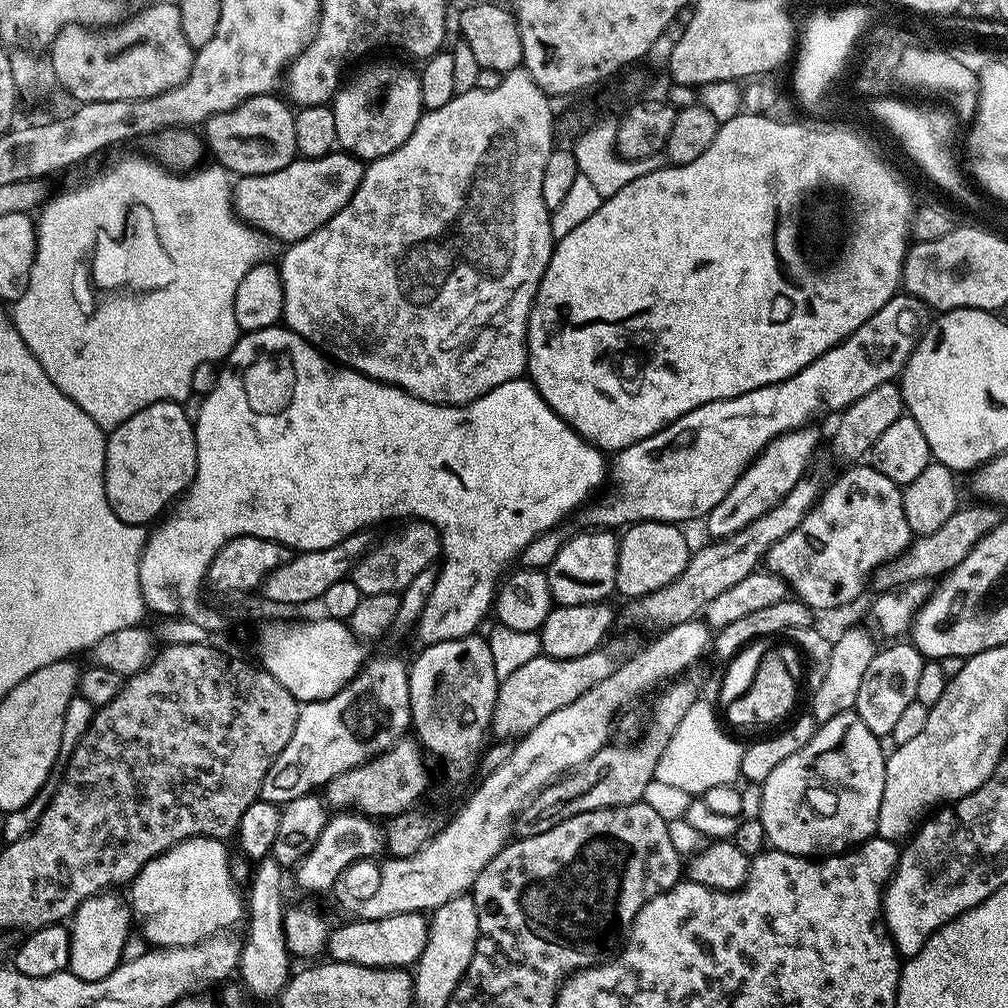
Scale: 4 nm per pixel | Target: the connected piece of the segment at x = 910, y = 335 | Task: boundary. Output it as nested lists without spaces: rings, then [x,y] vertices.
[[[897,294],[892,297],[890,302],[886,302],[886,306],[882,306],[882,310],[878,310],[878,314],[874,314],[862,326],[858,326],[858,330],[854,330],[854,334],[850,334],[840,344],[835,344],[830,350],[826,350],[826,354],[822,354],[814,362],[810,362],[810,366],[806,366],[802,370],[798,370],[798,374],[794,374],[790,378],[786,378],[777,384],[767,384],[758,390],[750,390],[746,394],[738,394],[733,400],[719,400],[718,402],[710,402],[706,406],[698,406],[698,410],[690,410],[690,414],[686,414],[682,418],[678,418],[668,428],[663,428],[658,434],[654,434],[650,438],[646,438],[642,442],[638,442],[634,446],[626,446],[621,452],[615,453],[613,462],[610,464],[610,480],[616,485],[612,488],[612,493],[605,498],[601,504],[593,503],[587,509],[589,525],[595,526],[600,530],[620,530],[630,524],[636,524],[639,520],[665,520],[668,524],[680,524],[684,520],[696,520],[707,517],[710,510],[714,510],[714,506],[718,506],[718,502],[722,502],[722,498],[726,498],[726,494],[730,490],[730,486],[734,486],[734,482],[744,469],[759,456],[760,451],[765,448],[774,438],[778,438],[787,432],[793,432],[795,428],[803,428],[809,423],[811,416],[819,414],[823,408],[829,408],[833,414],[839,414],[845,408],[849,408],[854,402],[858,402],[858,398],[862,398],[862,394],[869,393],[874,390],[874,386],[882,386],[889,382],[895,381],[900,373],[904,371],[906,362],[910,358],[910,354],[916,349],[916,343],[930,320],[930,309],[918,298],[907,294]]]

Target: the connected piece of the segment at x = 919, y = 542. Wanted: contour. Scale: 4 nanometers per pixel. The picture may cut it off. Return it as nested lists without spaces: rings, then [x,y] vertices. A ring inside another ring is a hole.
[[[987,502],[972,503],[976,504],[965,503],[957,508],[941,529],[934,530],[934,534],[915,537],[902,555],[877,568],[874,573],[874,584],[877,584],[877,589],[900,588],[903,584],[909,584],[915,580],[932,582],[947,576],[950,570],[954,570],[954,566],[958,566],[958,562],[962,562],[962,558],[966,558],[966,554],[974,550],[977,542],[986,538],[986,534],[990,534],[990,530],[994,530],[994,526],[998,526],[1002,519],[1001,509],[997,505]]]

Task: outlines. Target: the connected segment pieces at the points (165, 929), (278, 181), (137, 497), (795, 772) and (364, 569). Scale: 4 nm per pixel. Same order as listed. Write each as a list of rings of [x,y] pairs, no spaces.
[[[195,836],[189,840],[183,840],[178,842],[170,850],[166,850],[162,854],[158,854],[150,862],[146,862],[146,866],[142,866],[142,870],[138,875],[132,879],[130,885],[130,891],[132,891],[132,896],[130,895],[130,907],[132,910],[132,923],[134,925],[135,931],[141,932],[146,939],[149,940],[149,945],[155,946],[157,948],[181,948],[182,946],[190,946],[191,944],[197,944],[206,939],[207,936],[213,936],[216,932],[223,932],[225,930],[235,929],[236,923],[243,921],[246,916],[246,900],[236,887],[238,887],[238,881],[235,876],[232,875],[232,860],[230,855],[228,856],[229,845],[223,840],[215,840],[213,836]]]
[[[333,150],[313,160],[297,158],[282,166],[282,170],[274,170],[274,174],[239,177],[232,189],[232,204],[245,224],[273,241],[301,240],[326,226],[326,222],[350,202],[354,190],[358,190],[362,182],[365,167],[360,157],[343,150]]]
[[[174,400],[154,402],[150,406],[146,406],[146,410],[138,410],[138,414],[126,418],[126,422],[122,422],[122,426],[111,429],[107,433],[108,445],[104,463],[106,498],[110,502],[110,510],[114,510],[114,514],[118,514],[118,518],[122,518],[122,522],[148,526],[159,521],[165,515],[169,505],[183,496],[186,489],[192,484],[198,462],[196,429],[193,417],[190,412],[188,416],[184,407],[183,403]]]
[[[855,710],[843,712],[823,721],[816,733],[798,754],[790,754],[786,762],[778,762],[770,778],[762,781],[762,810],[760,821],[766,826],[768,843],[777,852],[823,858],[839,854],[877,835],[878,810],[882,806],[882,790],[886,782],[880,737],[866,730],[866,722]]]
[[[417,519],[405,524],[408,524],[405,528],[390,533],[381,544],[374,545],[361,560],[353,563],[350,579],[362,596],[402,593],[417,574],[422,574],[422,570],[433,567],[441,559],[440,536],[434,525]]]

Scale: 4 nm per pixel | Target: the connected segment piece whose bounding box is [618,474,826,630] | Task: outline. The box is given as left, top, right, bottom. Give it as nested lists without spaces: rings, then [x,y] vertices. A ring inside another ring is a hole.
[[[805,474],[794,486],[794,490],[774,510],[762,514],[762,518],[754,518],[750,526],[743,528],[738,534],[713,539],[712,544],[700,548],[688,557],[686,570],[678,574],[670,586],[662,586],[662,590],[654,590],[654,594],[638,596],[627,601],[624,609],[619,609],[618,620],[624,624],[653,624],[656,630],[674,626],[678,622],[697,619],[703,613],[704,607],[718,594],[723,594],[730,586],[742,582],[746,574],[757,571],[762,561],[767,557],[770,546],[774,542],[782,542],[790,530],[794,530],[810,514],[810,510],[820,500],[826,487],[825,481],[820,481],[813,474]]]

